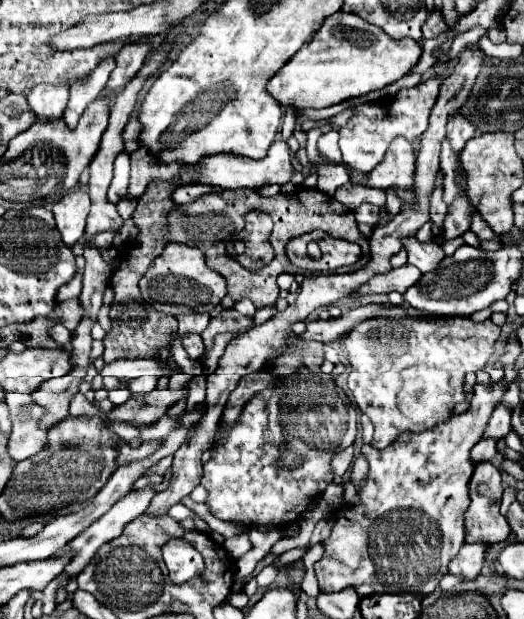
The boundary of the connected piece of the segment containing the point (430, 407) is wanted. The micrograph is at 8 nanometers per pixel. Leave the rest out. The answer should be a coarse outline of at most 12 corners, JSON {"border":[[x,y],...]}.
{"border":[[403,308],[345,336],[373,448],[447,422],[491,320]]}

